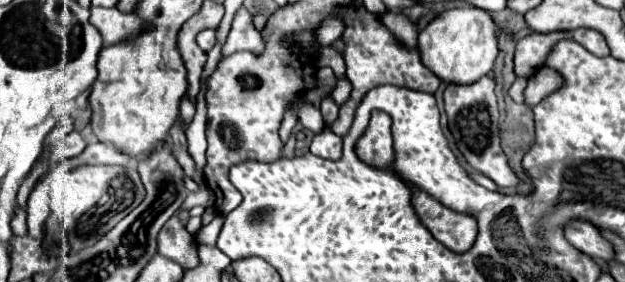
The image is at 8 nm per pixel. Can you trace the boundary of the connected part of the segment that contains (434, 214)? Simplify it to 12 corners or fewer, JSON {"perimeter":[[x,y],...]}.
{"perimeter":[[425,191],[411,205],[433,237],[455,253],[471,249],[477,221]]}

